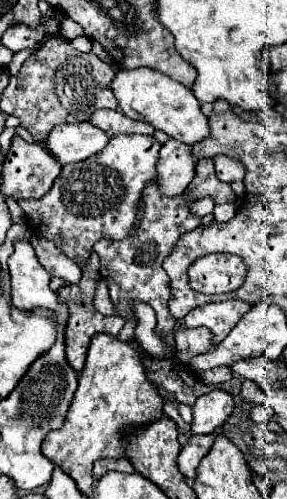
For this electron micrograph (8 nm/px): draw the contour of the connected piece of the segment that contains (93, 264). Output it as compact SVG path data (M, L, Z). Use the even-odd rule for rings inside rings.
M91 257L91 261L87 263L87 269L83 269L83 277L79 283L75 285L65 285L59 289L59 295L67 301L69 305L69 321L67 321L67 359L71 361L71 367L81 373L83 365L85 365L85 357L87 357L87 349L89 349L89 341L95 333L109 333L109 335L117 335L123 325L125 319L117 317L117 315L103 315L93 307L93 295L95 295L95 277L97 277L97 269L99 269L99 259Z

